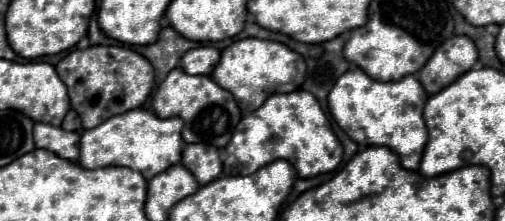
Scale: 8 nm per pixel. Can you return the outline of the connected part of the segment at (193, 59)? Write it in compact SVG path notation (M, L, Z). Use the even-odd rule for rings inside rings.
M200 46L200 48L188 50L182 56L180 68L184 68L184 72L188 74L210 74L218 64L218 60L220 60L220 52L216 48Z

